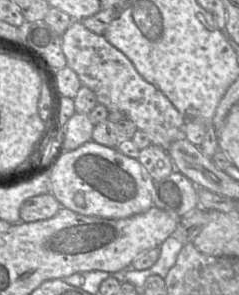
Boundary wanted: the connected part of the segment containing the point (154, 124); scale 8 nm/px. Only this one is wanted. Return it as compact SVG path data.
M73 21L61 40L67 66L78 75L82 85L95 93L98 103L106 106L109 112L125 113L139 130L148 135L152 144L164 150L168 150L173 142L186 138L186 122L181 113L161 90L138 73L127 56L104 35L87 29L82 21Z

